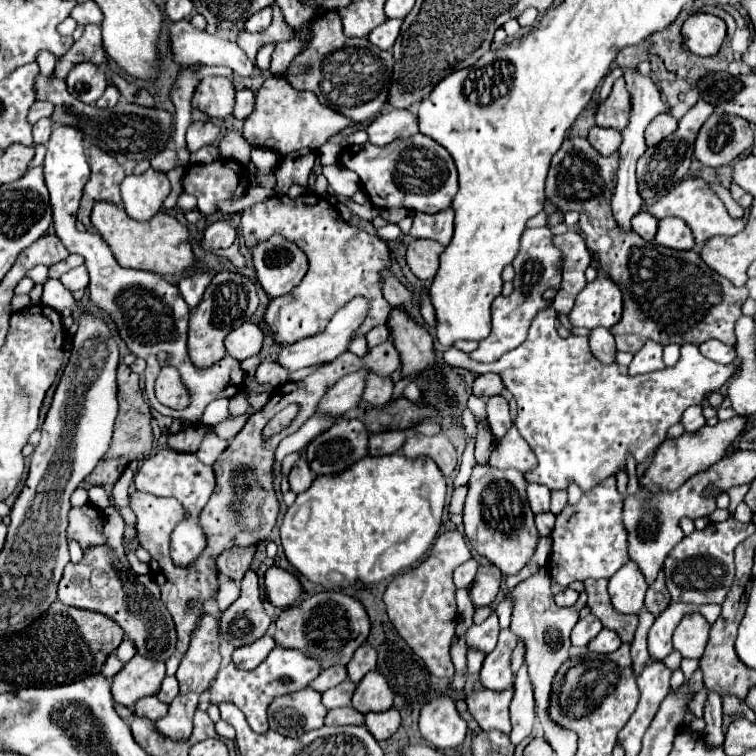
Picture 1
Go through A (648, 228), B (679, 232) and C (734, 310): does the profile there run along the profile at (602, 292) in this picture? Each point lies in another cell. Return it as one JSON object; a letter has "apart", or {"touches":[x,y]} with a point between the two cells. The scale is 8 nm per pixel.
{"A":"apart","B":"apart","C":{"touches":[621,299]}}

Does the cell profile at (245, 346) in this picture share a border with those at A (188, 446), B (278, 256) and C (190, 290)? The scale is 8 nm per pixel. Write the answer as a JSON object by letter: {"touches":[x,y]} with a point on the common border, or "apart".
{"A":"apart","B":"apart","C":"apart"}

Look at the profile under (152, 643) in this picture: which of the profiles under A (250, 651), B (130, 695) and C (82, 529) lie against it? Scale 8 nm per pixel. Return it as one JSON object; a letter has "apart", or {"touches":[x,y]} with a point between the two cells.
{"A":"apart","B":{"touches":[150,658]},"C":{"touches":[102,532]}}

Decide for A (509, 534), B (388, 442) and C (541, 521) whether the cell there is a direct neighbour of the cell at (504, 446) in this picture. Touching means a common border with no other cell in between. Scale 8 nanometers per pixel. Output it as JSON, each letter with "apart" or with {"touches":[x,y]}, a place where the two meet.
{"A":{"touches":[505,469]},"B":"apart","C":"apart"}

